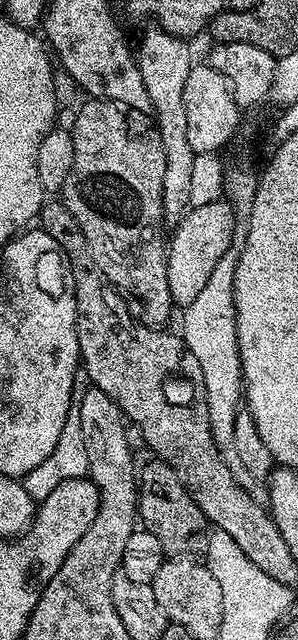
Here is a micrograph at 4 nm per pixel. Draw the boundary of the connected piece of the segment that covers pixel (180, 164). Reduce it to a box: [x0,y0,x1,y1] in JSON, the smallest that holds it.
[137,25,196,225]

